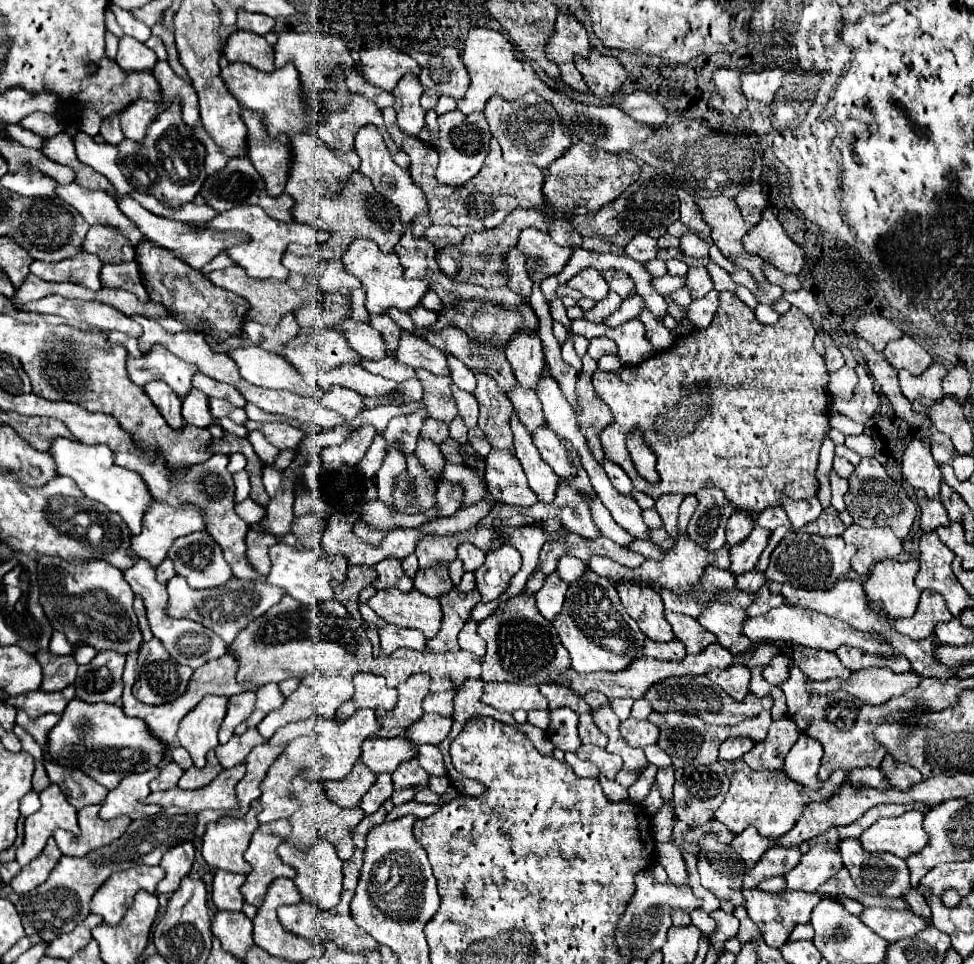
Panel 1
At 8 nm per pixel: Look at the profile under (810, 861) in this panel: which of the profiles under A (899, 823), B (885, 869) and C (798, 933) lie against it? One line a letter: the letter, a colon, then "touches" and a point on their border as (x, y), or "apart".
A: apart
B: touches (840, 855)
C: apart

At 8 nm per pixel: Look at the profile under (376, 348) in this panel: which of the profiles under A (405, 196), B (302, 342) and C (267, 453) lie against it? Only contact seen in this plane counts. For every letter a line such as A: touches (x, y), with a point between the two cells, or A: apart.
A: apart
B: touches (349, 344)
C: apart

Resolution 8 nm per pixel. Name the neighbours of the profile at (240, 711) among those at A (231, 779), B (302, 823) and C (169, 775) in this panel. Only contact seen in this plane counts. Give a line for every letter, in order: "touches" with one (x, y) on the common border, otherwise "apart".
A: apart
B: apart
C: apart

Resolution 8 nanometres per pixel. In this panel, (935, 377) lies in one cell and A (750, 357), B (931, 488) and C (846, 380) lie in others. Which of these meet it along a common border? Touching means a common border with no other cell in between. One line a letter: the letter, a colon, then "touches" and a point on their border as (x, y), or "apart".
A: apart
B: apart
C: apart

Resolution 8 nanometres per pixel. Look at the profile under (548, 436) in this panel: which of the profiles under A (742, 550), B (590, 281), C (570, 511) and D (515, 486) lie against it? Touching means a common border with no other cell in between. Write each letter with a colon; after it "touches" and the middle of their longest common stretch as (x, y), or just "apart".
A: apart
B: apart
C: touches (572, 460)
D: apart

